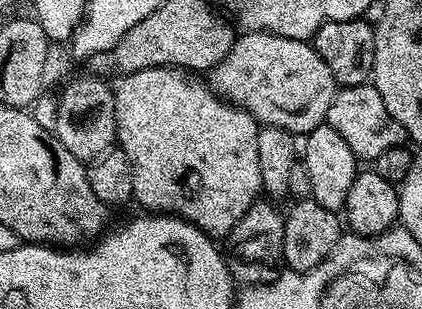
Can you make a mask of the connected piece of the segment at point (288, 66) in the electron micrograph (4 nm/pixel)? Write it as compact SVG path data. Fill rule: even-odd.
M243 31L235 39L227 56L209 70L208 77L209 87L234 107L252 113L259 125L276 126L295 134L311 132L326 123L328 106L332 106L332 98L336 91L332 70L324 66L324 58L320 58L313 43L296 38L284 38L271 32Z

